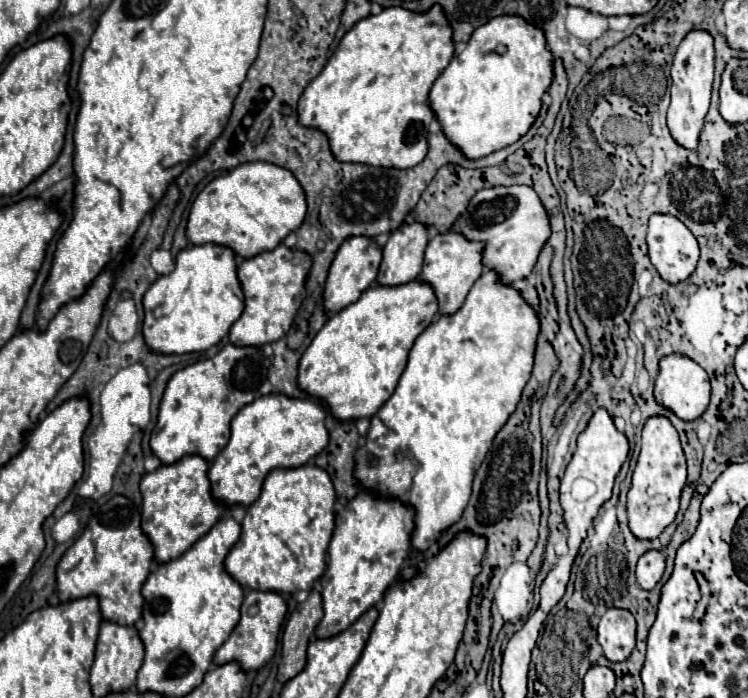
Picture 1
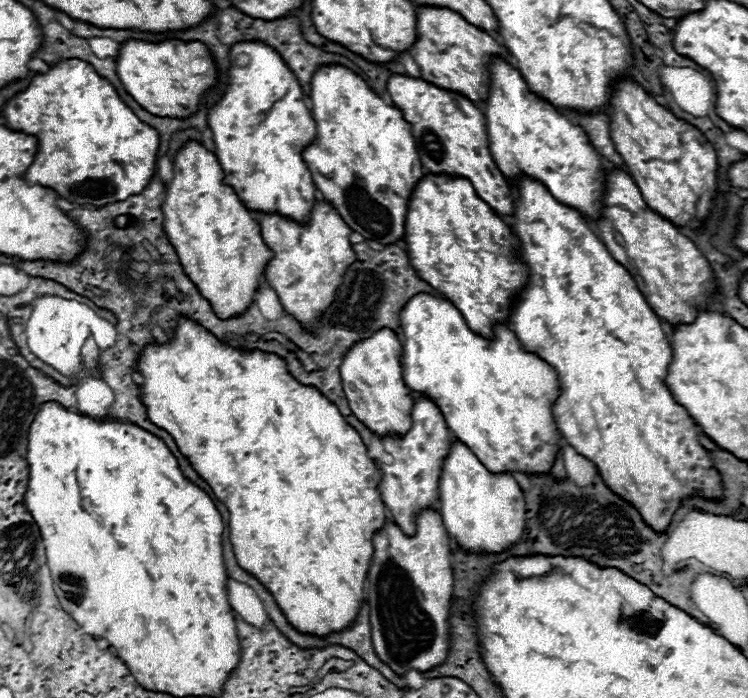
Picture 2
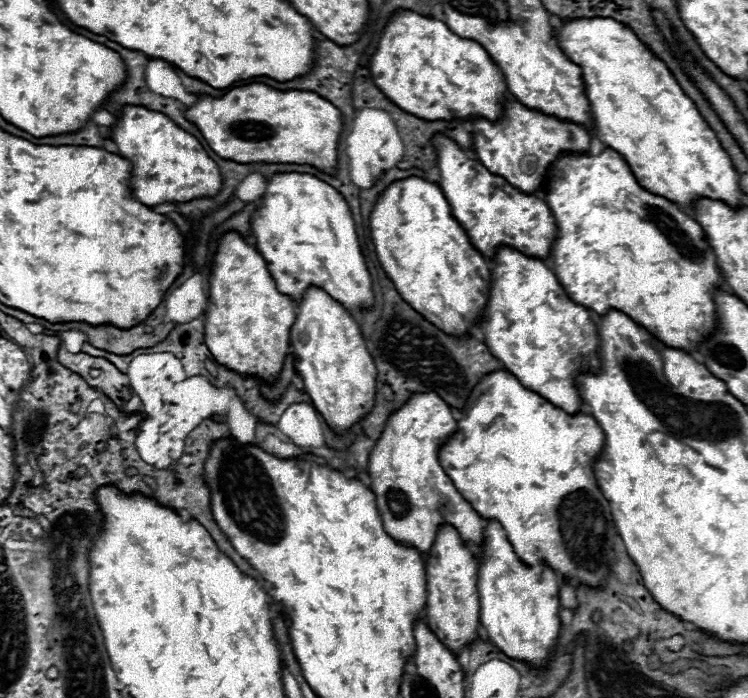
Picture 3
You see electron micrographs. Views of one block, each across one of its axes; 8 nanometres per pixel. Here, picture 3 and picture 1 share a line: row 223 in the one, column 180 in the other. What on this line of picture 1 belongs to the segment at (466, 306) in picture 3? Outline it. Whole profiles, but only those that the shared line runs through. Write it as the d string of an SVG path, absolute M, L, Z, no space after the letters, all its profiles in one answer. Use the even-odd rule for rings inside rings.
M230 342L214 358L178 370L164 390L158 422L150 438L150 446L162 464L174 464L186 454L198 454L212 462L228 444L230 422L236 412L258 396L266 372L268 362L260 346L234 346Z

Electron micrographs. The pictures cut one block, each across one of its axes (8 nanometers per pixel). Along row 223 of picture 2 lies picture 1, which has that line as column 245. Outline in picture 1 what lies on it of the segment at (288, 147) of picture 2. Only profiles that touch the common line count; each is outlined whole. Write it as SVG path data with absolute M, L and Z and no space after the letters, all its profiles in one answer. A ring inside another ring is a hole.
M202 244L180 250L174 272L160 276L144 294L142 334L146 344L164 354L204 352L218 346L246 304L236 268L234 250L222 244Z

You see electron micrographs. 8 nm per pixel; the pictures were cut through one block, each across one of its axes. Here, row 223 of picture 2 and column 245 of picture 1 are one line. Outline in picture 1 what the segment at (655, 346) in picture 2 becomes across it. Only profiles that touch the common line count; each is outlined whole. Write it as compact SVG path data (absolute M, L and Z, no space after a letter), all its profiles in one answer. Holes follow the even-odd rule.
M316 464L270 472L258 500L250 504L242 520L240 540L226 556L226 572L252 590L272 590L278 594L312 590L326 568L326 550L334 532L334 504L332 480Z

